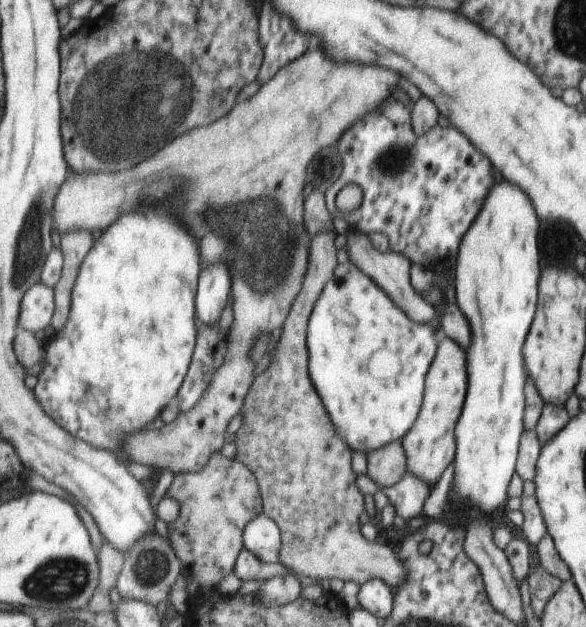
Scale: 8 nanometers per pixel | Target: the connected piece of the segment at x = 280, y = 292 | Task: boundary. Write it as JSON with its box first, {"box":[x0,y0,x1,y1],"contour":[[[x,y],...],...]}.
{"box":[54,49,398,475],"contour":[[[322,49],[308,53],[304,59],[284,67],[276,79],[264,84],[260,93],[240,103],[235,111],[224,119],[184,135],[172,141],[164,151],[146,159],[142,165],[124,173],[92,173],[84,175],[72,171],[67,183],[56,199],[56,222],[54,231],[63,236],[72,231],[90,231],[97,236],[106,233],[122,219],[124,213],[140,209],[140,195],[148,183],[166,177],[182,175],[190,179],[188,207],[184,207],[184,223],[196,231],[201,248],[203,263],[212,267],[216,263],[227,263],[234,278],[232,307],[236,313],[234,330],[230,335],[231,347],[226,355],[226,363],[220,366],[206,395],[192,411],[183,412],[176,421],[162,425],[161,429],[138,431],[124,439],[126,460],[153,466],[159,472],[170,470],[175,475],[200,473],[208,467],[212,458],[226,445],[226,433],[230,423],[246,410],[247,399],[256,381],[254,370],[258,363],[252,359],[252,349],[265,332],[272,333],[276,328],[284,328],[293,311],[296,301],[304,291],[308,271],[311,270],[312,231],[304,223],[304,203],[308,199],[311,164],[320,151],[336,146],[342,135],[368,113],[376,111],[390,95],[398,75],[384,67],[360,65],[360,63],[336,63]]]}

